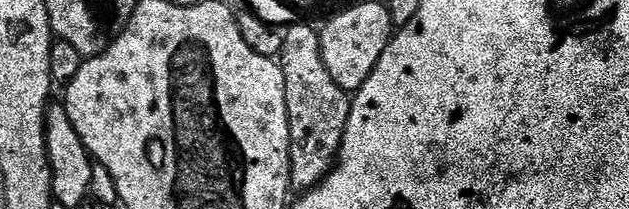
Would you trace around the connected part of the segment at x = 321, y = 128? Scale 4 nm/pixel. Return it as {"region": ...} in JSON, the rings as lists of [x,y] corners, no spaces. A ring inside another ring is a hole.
{"region":[[[298,23],[289,24],[278,61],[286,79],[286,103],[292,131],[292,180],[299,184],[301,181],[304,187],[311,187],[332,168],[334,158],[340,152],[340,135],[350,115],[351,98],[330,79],[330,71],[326,71],[326,63],[322,63],[320,35],[315,28]]]}

